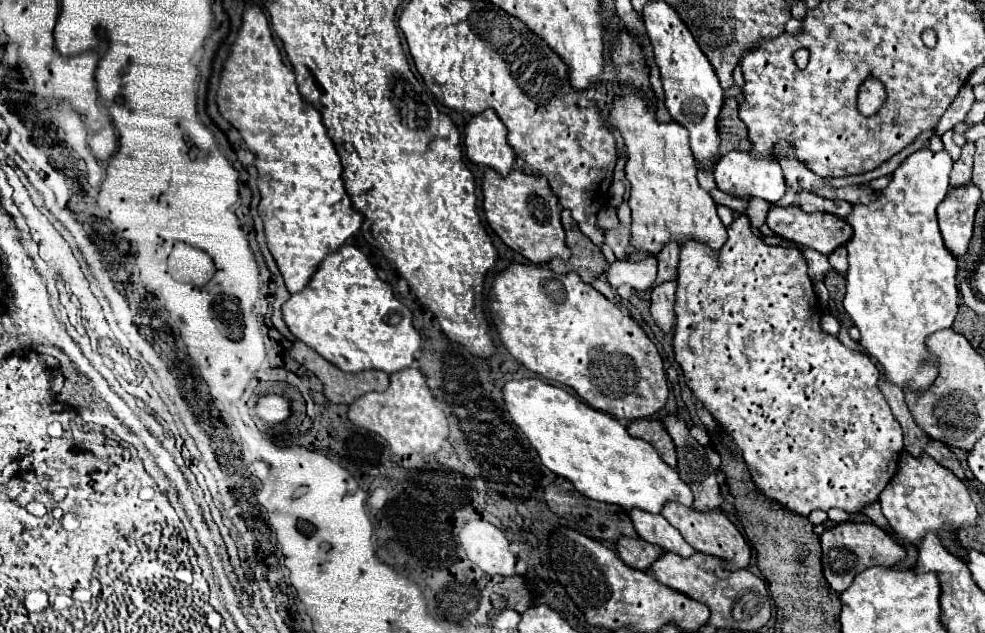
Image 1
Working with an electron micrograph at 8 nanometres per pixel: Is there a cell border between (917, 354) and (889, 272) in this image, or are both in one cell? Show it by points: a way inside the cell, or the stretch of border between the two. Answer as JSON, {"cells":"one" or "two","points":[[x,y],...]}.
{"cells":"one","points":[[902,347],[900,333]]}

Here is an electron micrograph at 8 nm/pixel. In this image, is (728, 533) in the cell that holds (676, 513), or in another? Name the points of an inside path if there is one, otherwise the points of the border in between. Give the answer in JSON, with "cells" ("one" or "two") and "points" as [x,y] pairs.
{"cells":"one","points":[[706,525]]}

